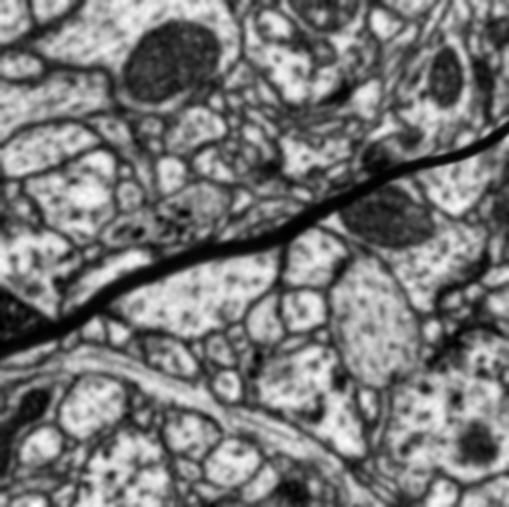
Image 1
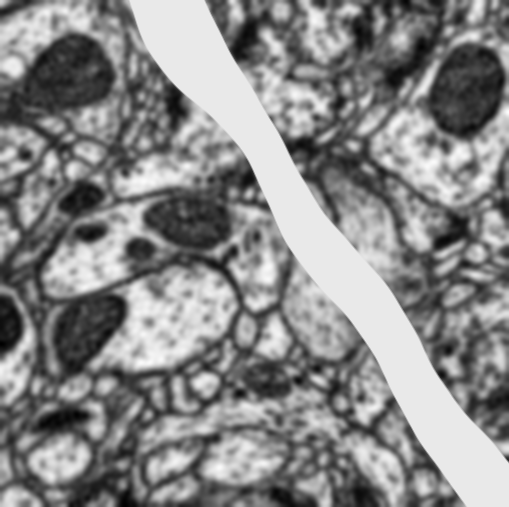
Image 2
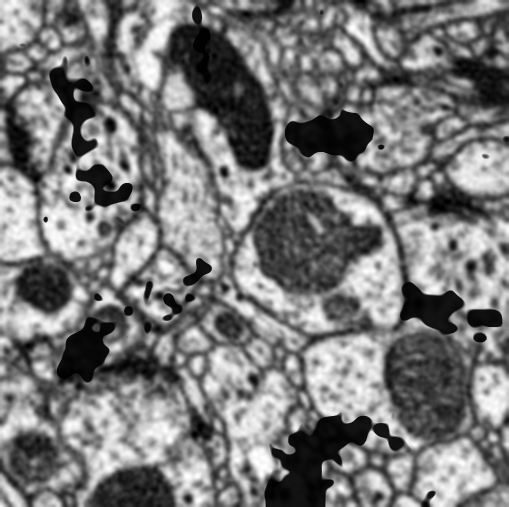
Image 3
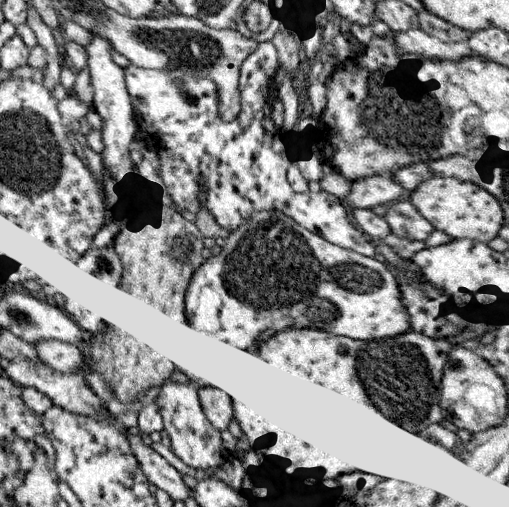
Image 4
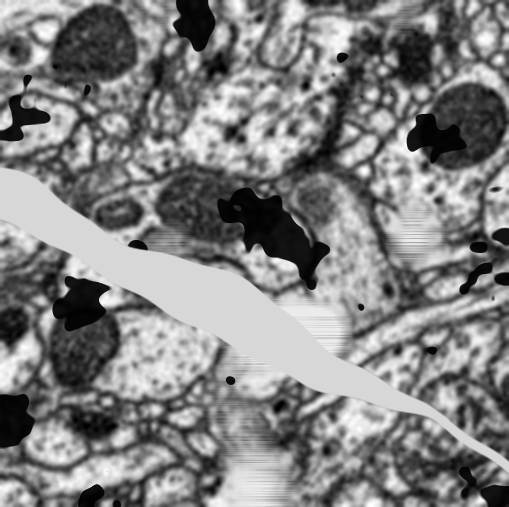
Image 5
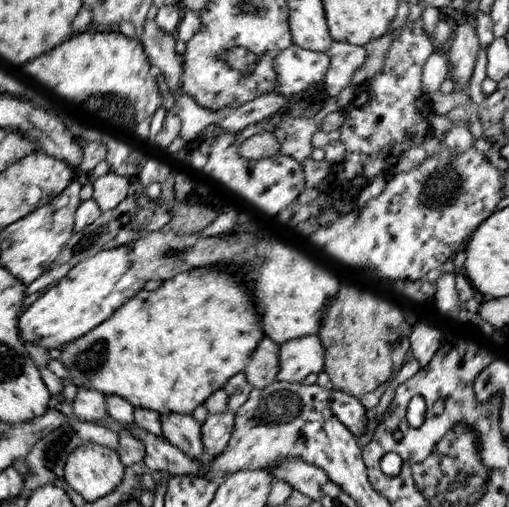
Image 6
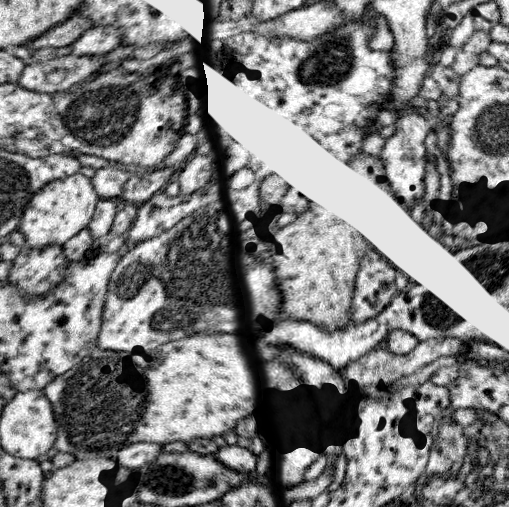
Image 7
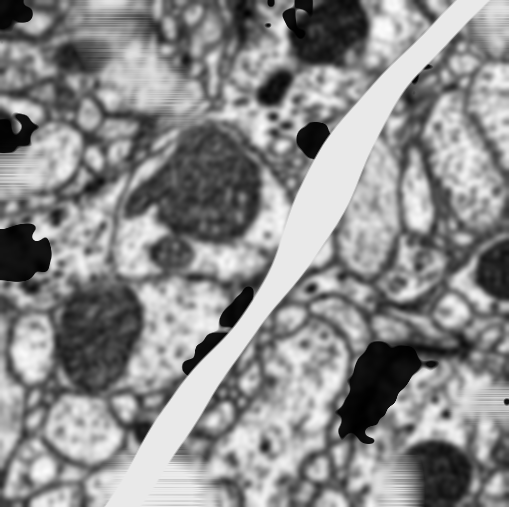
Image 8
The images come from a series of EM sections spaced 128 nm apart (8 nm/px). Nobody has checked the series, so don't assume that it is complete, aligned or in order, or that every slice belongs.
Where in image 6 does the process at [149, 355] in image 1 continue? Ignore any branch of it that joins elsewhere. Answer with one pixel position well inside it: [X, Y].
[186, 433]

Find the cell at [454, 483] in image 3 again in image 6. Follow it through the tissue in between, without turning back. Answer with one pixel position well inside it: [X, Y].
[96, 471]

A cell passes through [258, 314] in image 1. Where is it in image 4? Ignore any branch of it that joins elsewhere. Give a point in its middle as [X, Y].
[214, 403]

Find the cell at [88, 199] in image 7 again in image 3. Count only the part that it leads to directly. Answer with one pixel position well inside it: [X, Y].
[488, 167]

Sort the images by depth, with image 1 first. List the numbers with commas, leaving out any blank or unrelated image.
1, 6, 2, 5, 4, 7, 8, 3

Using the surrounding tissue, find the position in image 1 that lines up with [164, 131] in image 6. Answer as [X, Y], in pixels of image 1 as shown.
[235, 79]

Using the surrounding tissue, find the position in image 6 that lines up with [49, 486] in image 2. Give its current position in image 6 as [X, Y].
[75, 494]

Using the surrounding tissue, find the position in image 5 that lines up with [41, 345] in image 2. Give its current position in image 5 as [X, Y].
[51, 344]

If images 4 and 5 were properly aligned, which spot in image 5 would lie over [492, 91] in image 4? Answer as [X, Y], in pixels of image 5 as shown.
[2, 14]

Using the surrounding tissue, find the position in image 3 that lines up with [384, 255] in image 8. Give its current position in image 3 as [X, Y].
[175, 274]

